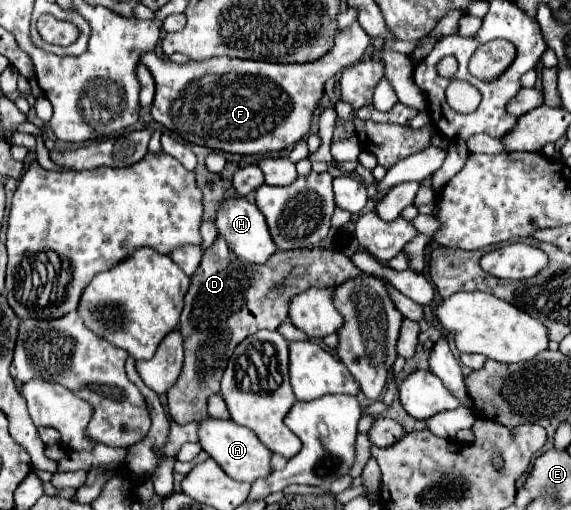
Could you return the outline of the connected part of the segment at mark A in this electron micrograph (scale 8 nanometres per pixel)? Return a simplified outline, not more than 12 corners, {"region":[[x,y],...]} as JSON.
{"region":[[208,417],[202,449],[236,481],[272,473],[254,431]]}

